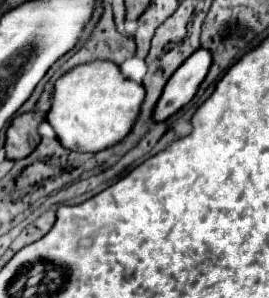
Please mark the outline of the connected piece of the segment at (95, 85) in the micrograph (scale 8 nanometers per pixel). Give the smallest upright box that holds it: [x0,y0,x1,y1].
[46,61,144,151]

